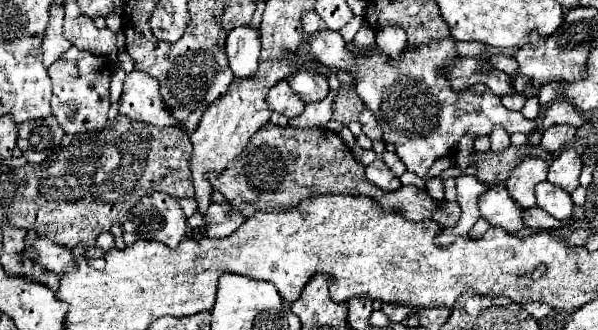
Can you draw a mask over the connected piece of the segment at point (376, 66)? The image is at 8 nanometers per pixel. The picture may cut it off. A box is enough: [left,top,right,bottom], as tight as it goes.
[307,28,537,178]

